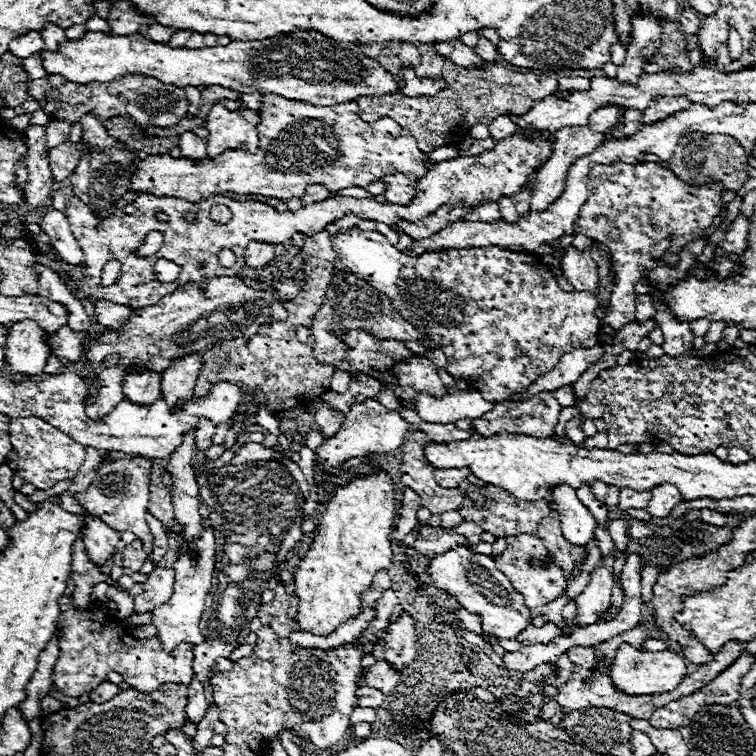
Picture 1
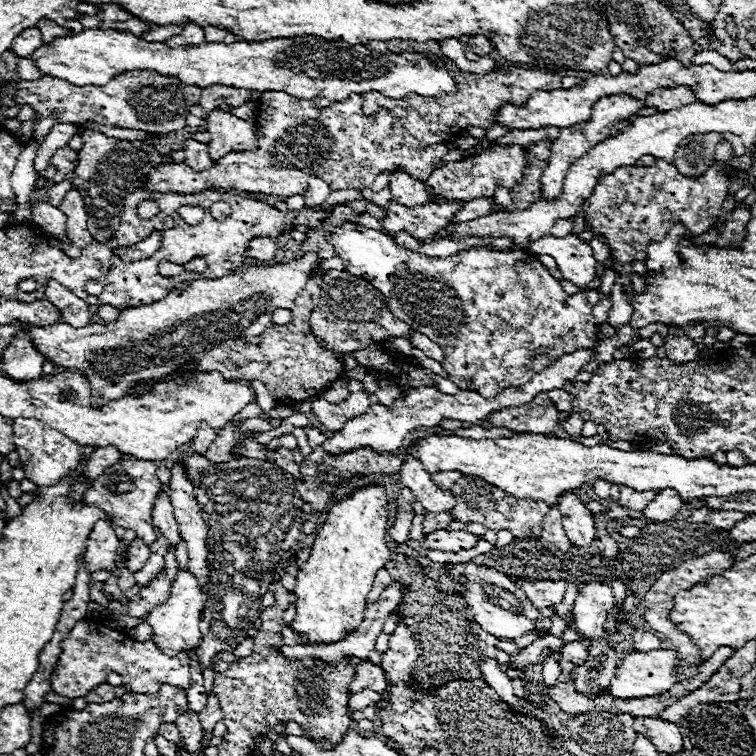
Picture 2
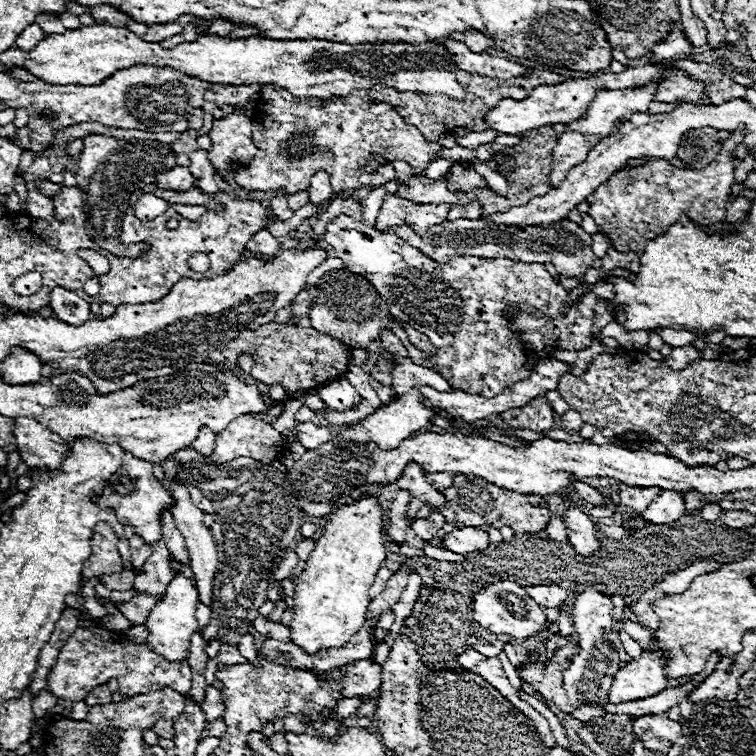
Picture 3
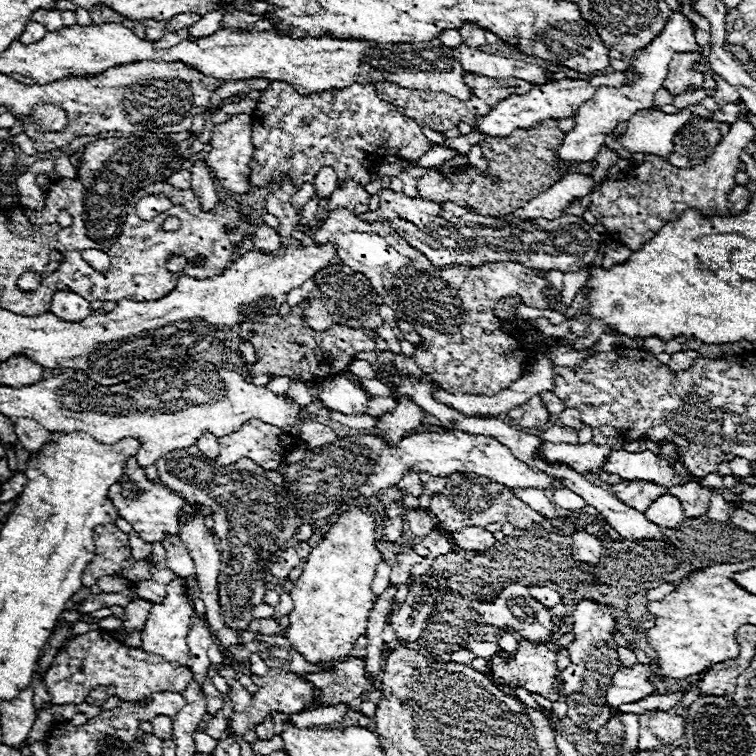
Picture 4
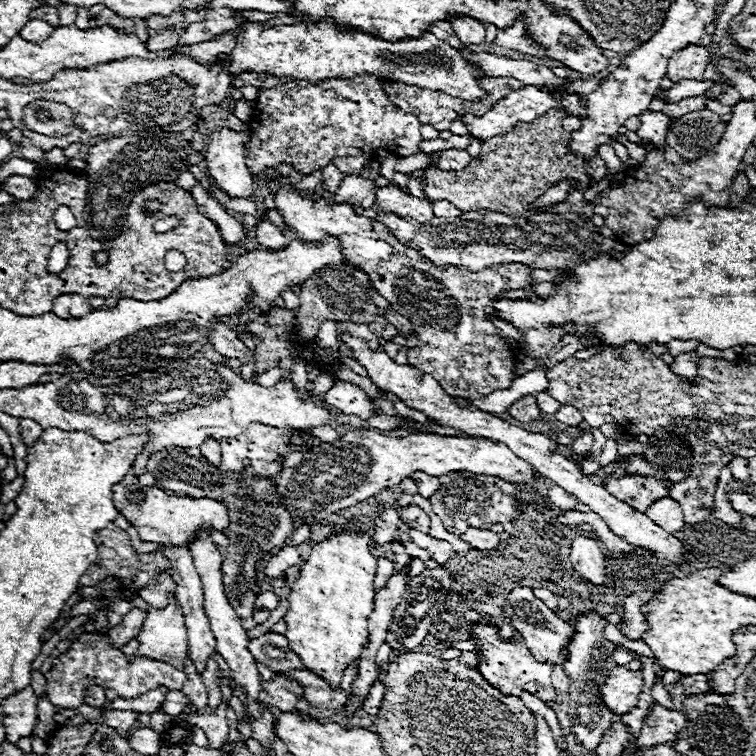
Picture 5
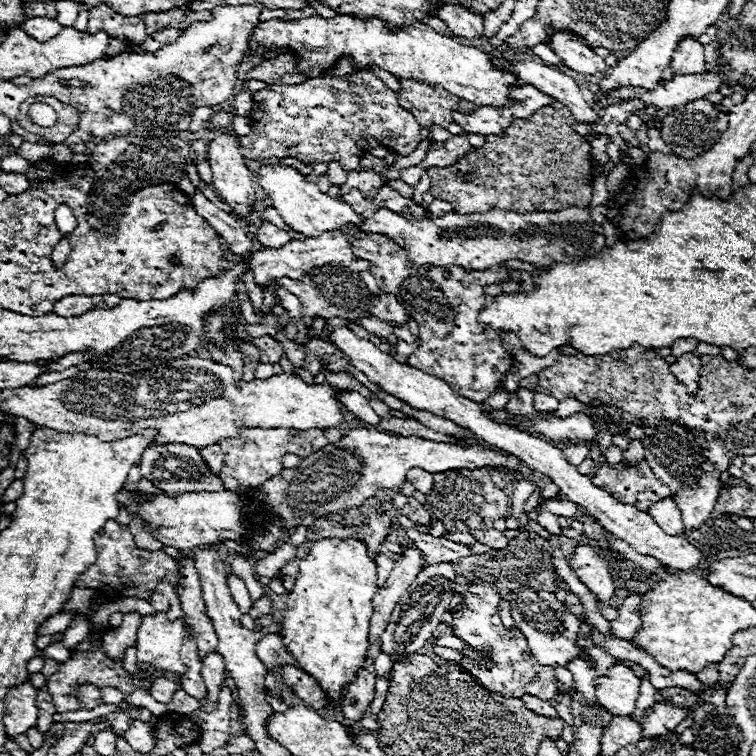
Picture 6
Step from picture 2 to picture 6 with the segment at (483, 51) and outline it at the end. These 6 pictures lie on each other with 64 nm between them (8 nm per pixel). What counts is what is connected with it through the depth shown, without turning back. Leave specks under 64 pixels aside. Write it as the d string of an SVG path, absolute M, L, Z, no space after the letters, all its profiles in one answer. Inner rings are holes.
M442 6L438 10L438 18L444 20L448 24L448 28L460 36L460 38L468 38L468 40L476 40L484 36L484 20L478 14L472 14L460 6Z

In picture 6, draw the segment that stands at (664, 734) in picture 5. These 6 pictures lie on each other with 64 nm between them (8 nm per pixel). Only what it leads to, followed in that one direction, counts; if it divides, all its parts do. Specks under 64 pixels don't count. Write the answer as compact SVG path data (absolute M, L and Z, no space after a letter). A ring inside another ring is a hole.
M654 704L646 710L642 720L642 738L652 740L666 736L686 718L686 710L670 704Z

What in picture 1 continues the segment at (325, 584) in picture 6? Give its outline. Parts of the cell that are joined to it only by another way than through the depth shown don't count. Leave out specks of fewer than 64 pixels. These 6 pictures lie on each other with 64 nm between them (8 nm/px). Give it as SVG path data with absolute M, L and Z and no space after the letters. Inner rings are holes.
M374 470L366 476L352 478L348 484L334 488L332 498L326 502L324 508L326 510L314 532L314 542L310 544L310 550L300 560L298 570L294 572L294 582L296 582L296 596L300 600L296 622L306 632L328 636L336 626L356 618L356 614L362 612L360 594L370 588L374 574L378 574L380 570L388 570L392 566L390 534L394 532L394 518L396 518L394 482L386 470Z

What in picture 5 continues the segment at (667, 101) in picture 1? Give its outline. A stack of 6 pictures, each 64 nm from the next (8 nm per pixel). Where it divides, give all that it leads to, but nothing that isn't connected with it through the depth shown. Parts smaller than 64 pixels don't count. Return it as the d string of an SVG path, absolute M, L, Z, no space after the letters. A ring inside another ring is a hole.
M688 46L688 50L680 50L672 54L668 62L668 80L680 82L684 78L688 80L704 80L704 68L708 64L708 52L702 46Z

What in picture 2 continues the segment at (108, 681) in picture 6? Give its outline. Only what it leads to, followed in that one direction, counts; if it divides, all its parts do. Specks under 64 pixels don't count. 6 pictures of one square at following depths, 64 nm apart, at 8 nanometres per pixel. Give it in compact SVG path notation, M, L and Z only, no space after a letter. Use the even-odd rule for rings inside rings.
M82 618L80 622L74 624L68 638L62 640L62 654L50 676L50 684L54 692L66 698L86 696L90 690L94 690L100 684L100 678L104 678L104 674L108 672L118 672L124 678L124 684L128 684L128 692L154 694L160 690L162 684L180 686L184 690L190 686L188 650L170 658L162 650L158 650L158 646L152 640L136 642L128 634L108 628L96 620L98 618L94 620Z

